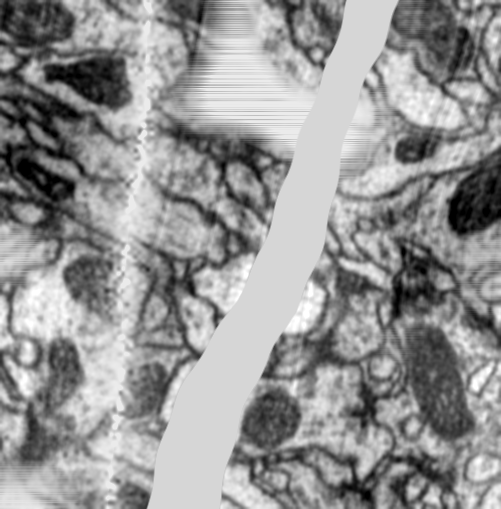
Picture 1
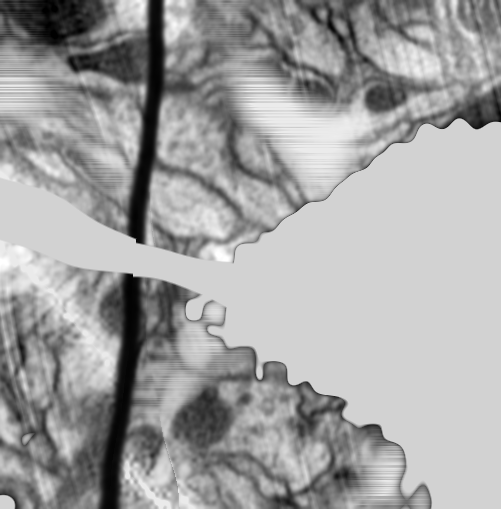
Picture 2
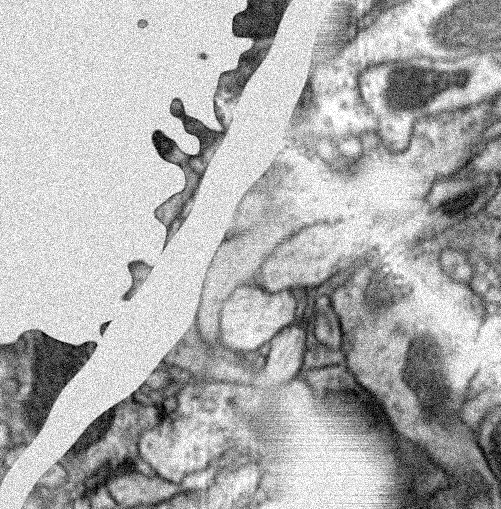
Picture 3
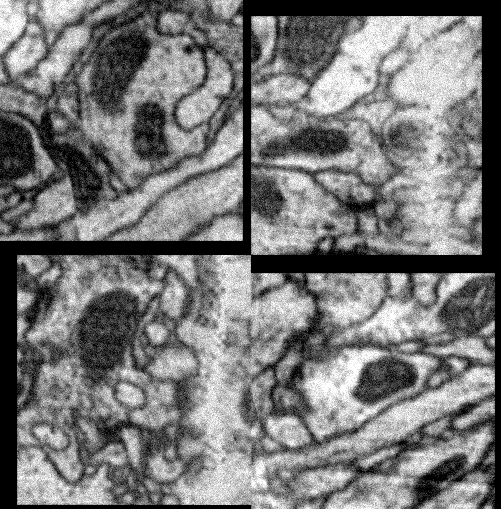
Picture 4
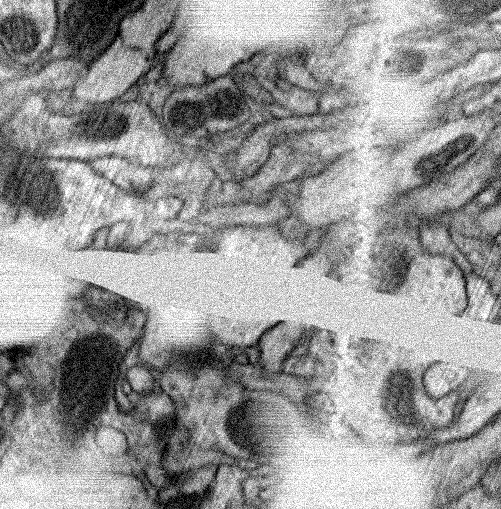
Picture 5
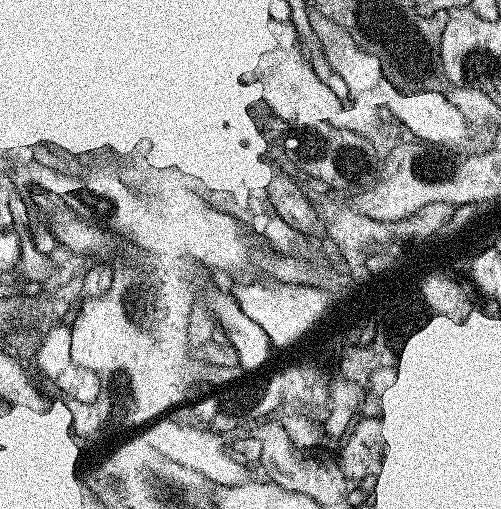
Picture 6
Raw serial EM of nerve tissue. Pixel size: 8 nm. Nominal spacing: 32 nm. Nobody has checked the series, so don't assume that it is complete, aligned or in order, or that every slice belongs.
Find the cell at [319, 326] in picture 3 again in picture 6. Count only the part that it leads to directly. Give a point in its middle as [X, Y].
[200, 324]

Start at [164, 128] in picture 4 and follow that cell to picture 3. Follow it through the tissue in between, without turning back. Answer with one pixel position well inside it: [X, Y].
[406, 316]

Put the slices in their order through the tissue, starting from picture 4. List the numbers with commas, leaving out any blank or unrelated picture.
4, 5, 6, 1, 2, 3

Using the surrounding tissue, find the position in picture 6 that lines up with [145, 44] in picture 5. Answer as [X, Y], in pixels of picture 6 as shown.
[355, 86]

